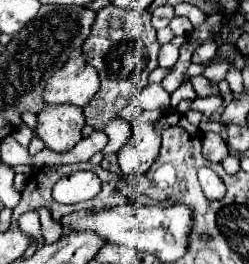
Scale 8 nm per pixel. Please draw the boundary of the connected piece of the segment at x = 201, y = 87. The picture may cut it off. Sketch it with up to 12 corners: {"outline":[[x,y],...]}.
{"outline":[[202,75],[190,77],[199,97],[219,92],[218,84]]}

